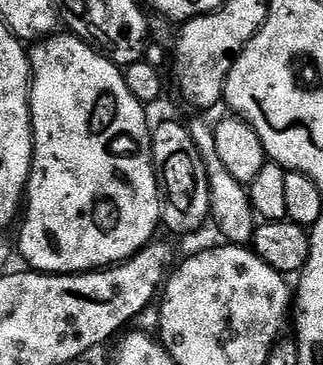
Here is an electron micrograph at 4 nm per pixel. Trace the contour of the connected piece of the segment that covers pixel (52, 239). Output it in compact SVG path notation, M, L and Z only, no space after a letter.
M54 35L52 37L46 38L44 41L38 41L32 46L31 52L29 53L29 63L31 66L31 84L29 87L29 114L33 117L33 169L29 172L29 183L27 186L27 204L23 209L23 221L25 217L25 226L21 229L21 249L19 245L19 253L25 256L25 261L30 270L36 271L38 273L52 273L54 275L68 275L71 273L87 273L90 271L96 271L99 269L104 269L111 265L116 265L122 261L129 260L130 257L135 256L142 247L150 244L154 240L157 225L162 224L161 220L161 203L163 200L162 190L159 188L159 177L155 172L155 166L148 156L145 157L141 153L133 153L130 157L124 157L123 154L117 153L117 149L113 144L122 137L125 141L134 141L135 144L141 145L150 140L151 137L151 120L147 114L146 106L139 103L139 99L135 99L135 95L131 95L131 91L127 91L127 83L125 82L124 72L118 66L114 65L112 61L108 61L106 57L102 57L101 54L97 53L92 47L89 46L85 41L80 41L79 38L72 35L64 35L65 37L60 37L60 35Z

